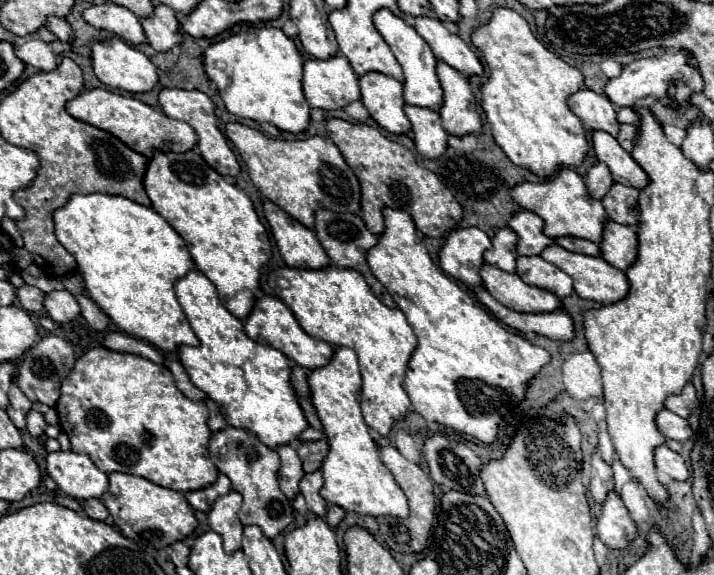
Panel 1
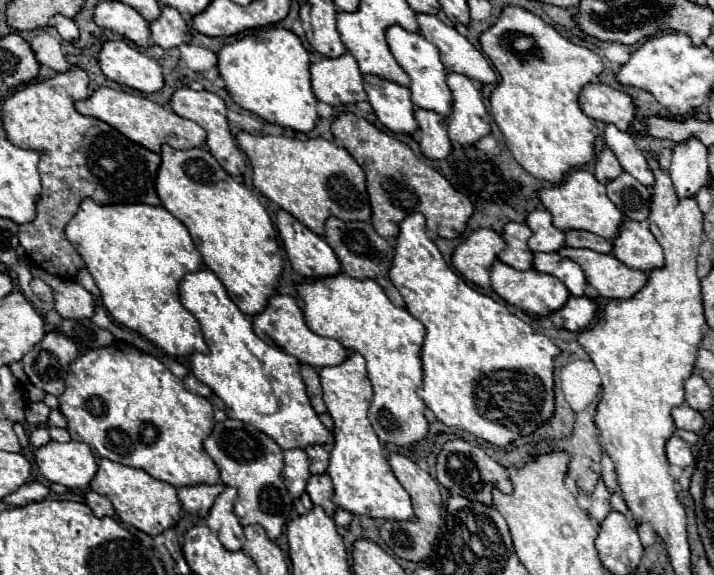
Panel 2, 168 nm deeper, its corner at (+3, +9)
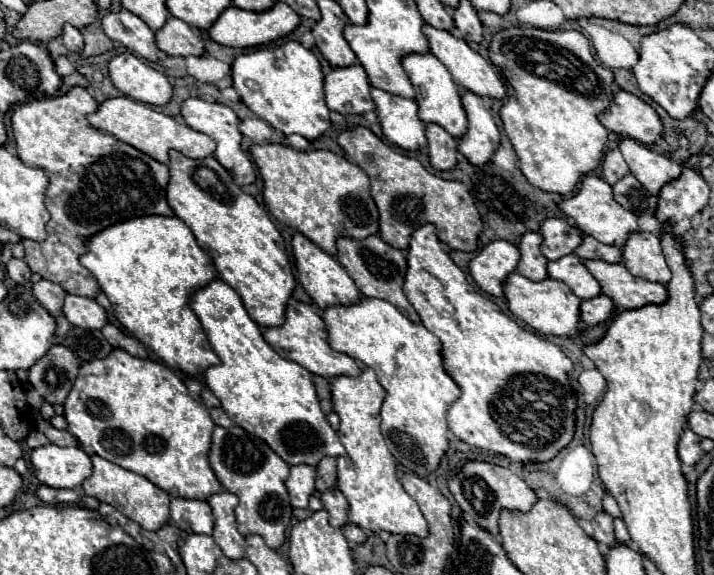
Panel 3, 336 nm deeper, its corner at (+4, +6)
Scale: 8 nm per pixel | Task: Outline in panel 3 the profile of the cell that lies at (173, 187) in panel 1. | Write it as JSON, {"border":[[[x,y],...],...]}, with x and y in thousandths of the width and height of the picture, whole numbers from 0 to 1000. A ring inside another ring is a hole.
{"border":[[[238,261],[235,289],[238,320],[232,344],[244,372],[272,403],[277,428],[300,452],[308,483],[336,511],[350,553],[367,570],[392,567],[415,487],[401,442],[401,421],[375,369],[328,320],[322,299],[300,271],[266,278]]]}

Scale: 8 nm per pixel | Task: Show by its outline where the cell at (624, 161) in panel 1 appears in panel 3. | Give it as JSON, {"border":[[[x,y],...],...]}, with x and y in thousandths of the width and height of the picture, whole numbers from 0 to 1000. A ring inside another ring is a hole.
{"border":[[[871,240],[866,257],[874,268],[874,278],[880,282],[885,303],[913,341],[922,341],[927,323],[947,313],[955,299],[952,282],[922,268],[885,240]]]}

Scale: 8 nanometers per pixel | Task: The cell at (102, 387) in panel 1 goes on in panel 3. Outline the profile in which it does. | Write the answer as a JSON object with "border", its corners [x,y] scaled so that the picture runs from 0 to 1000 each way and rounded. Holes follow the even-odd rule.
{"border":[[[157,609],[154,619],[143,626],[120,630],[90,699],[90,727],[95,730],[95,748],[112,765],[120,790],[137,790],[182,821],[190,821],[232,852],[238,863],[291,870],[297,859],[311,852],[311,842],[303,835],[291,807],[297,748],[303,737],[289,706],[263,685],[261,668],[232,633],[199,626],[174,609]]]}

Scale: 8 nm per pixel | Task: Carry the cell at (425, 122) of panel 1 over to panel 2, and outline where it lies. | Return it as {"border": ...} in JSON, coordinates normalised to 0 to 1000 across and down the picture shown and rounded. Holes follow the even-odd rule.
{"border":[[[581,190],[581,207],[587,214],[590,242],[587,256],[595,273],[601,277],[623,277],[632,263],[632,245],[626,238],[626,221],[623,221],[623,203],[598,193],[598,190]]]}

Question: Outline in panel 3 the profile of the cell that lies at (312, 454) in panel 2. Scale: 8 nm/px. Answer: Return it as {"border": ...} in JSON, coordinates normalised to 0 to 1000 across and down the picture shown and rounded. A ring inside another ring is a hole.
{"border":[[[454,797],[454,803],[448,803],[443,817],[445,817],[443,852],[448,859],[462,849],[471,849],[471,797]]]}

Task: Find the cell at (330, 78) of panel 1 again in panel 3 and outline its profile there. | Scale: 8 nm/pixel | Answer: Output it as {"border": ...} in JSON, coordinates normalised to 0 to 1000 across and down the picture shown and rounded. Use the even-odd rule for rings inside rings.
{"border":[[[504,111],[468,118],[454,136],[457,181],[465,195],[476,198],[513,198],[521,195],[524,174],[518,170],[515,129]]]}

